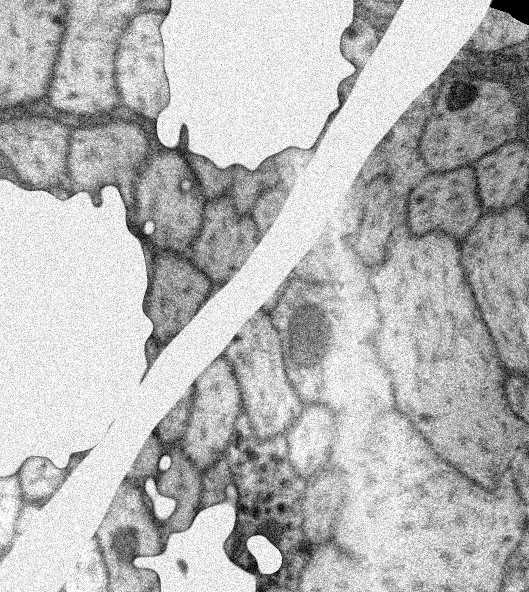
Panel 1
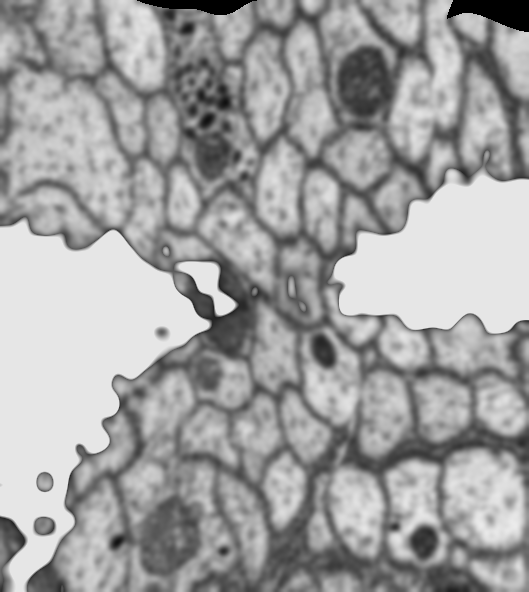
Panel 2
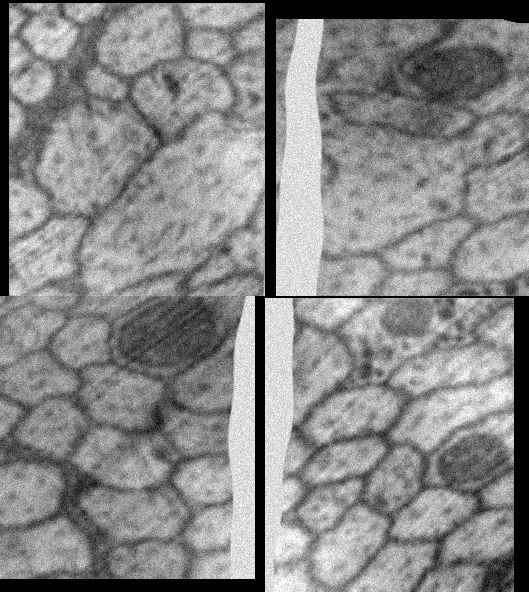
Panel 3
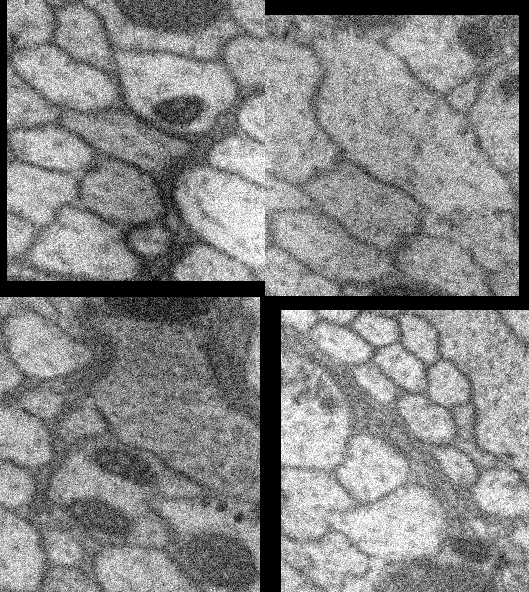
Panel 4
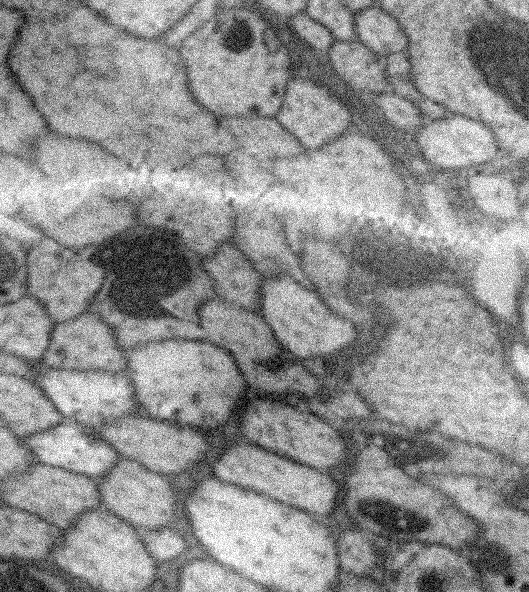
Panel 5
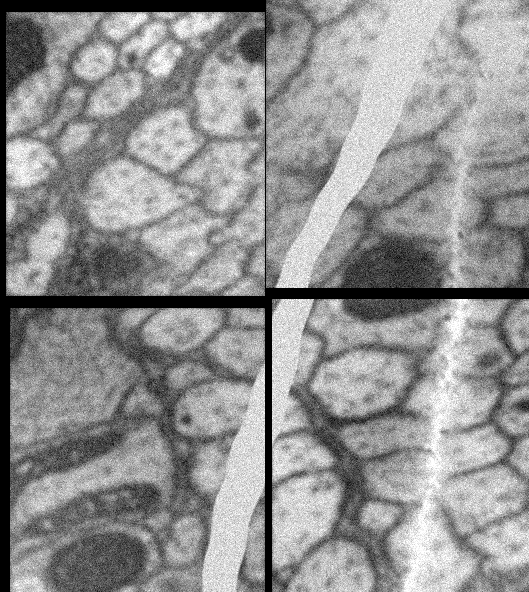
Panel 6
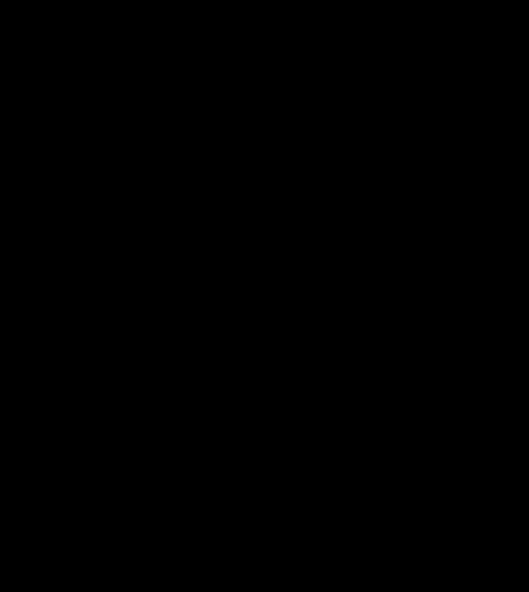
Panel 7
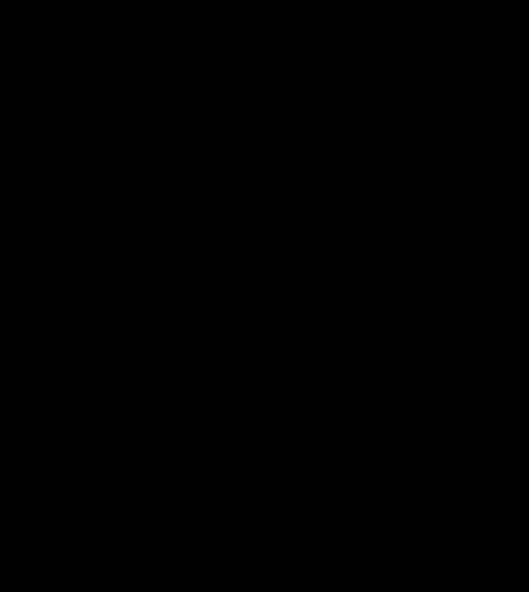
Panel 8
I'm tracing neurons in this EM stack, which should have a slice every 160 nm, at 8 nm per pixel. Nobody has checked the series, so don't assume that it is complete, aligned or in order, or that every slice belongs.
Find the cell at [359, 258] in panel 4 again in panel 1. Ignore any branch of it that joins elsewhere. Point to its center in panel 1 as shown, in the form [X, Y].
[322, 350]

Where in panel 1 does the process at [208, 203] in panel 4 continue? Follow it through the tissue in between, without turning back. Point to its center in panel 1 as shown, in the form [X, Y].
[13, 34]

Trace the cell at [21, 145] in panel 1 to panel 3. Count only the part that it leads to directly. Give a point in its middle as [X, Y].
[156, 571]

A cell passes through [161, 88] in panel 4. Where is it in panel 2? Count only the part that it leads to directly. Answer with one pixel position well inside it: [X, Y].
[328, 366]

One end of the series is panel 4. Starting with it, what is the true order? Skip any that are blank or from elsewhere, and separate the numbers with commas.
4, 5, 6, 2, 3, 1

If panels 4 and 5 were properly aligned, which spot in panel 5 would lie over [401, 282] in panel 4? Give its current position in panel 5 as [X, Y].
[110, 233]

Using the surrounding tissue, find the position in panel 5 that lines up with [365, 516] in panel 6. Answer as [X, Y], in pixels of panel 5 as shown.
[210, 557]

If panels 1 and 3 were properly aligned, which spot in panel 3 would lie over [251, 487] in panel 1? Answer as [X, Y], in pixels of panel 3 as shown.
[365, 358]

